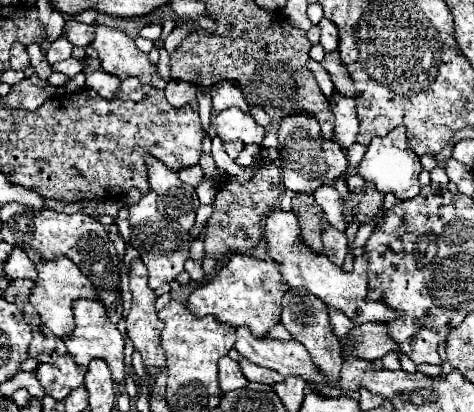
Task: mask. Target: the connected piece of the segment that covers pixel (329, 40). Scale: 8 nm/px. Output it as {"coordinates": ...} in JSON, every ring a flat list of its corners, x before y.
{"coordinates":[[322,18,320,20,320,30,322,30,322,36,320,36,320,44,324,46,326,52,332,52,338,48,338,30,334,28,334,24,328,20,328,18]]}

